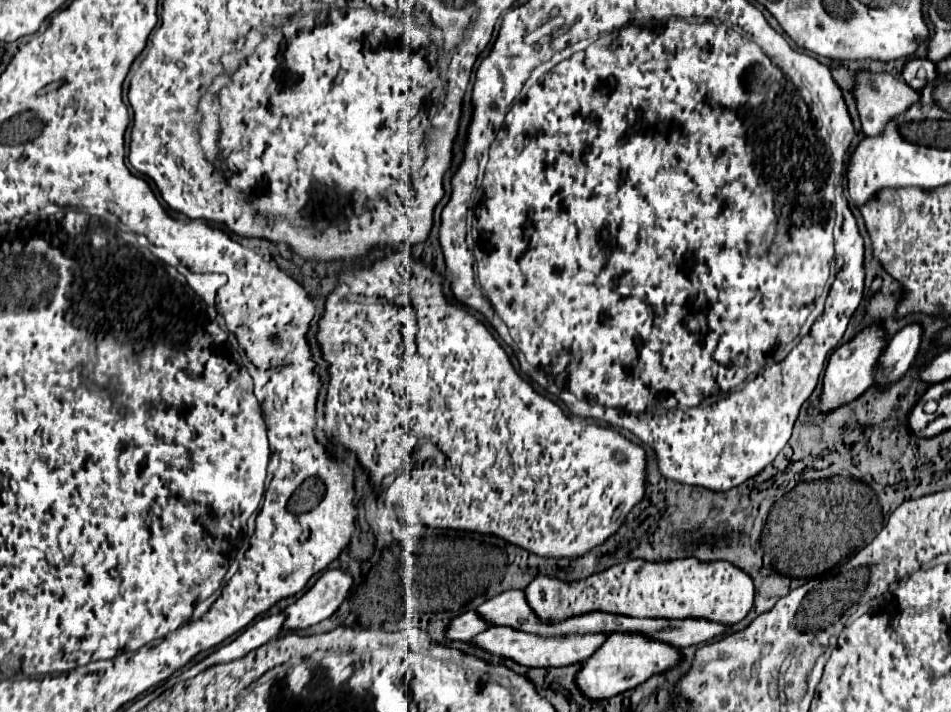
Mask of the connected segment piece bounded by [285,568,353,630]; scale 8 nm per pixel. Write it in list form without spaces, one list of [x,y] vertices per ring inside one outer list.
[[[341,568],[325,570],[317,582],[285,614],[285,628],[301,630],[329,618],[347,600],[353,588],[353,576]]]

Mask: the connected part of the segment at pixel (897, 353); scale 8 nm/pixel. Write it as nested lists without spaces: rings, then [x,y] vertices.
[[[911,322],[891,338],[885,356],[881,356],[881,370],[883,368],[891,370],[889,380],[899,380],[905,374],[905,370],[913,364],[921,346],[921,336],[923,336],[923,326]]]

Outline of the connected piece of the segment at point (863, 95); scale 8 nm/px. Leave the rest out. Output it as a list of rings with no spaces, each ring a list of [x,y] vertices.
[[[859,72],[855,84],[855,96],[857,96],[857,108],[859,108],[863,132],[867,136],[879,136],[885,130],[887,122],[907,112],[911,106],[919,104],[921,100],[921,94],[909,88],[903,80],[897,80],[891,74],[869,74],[869,72]]]

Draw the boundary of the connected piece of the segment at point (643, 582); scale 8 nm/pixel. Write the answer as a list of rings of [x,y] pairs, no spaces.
[[[631,558],[575,582],[565,582],[555,576],[537,576],[525,588],[525,594],[529,596],[529,606],[545,622],[601,610],[639,618],[707,616],[709,620],[735,624],[753,608],[755,584],[745,570],[727,560],[701,562],[697,558],[675,558],[649,562],[643,558]]]

